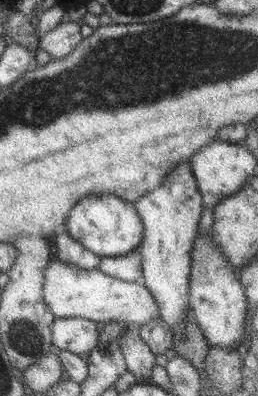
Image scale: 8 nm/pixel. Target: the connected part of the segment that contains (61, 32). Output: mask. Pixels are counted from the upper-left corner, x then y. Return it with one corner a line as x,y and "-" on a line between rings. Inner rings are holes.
77,21
59,23
53,30
39,34
38,44
53,60
65,58
82,41

